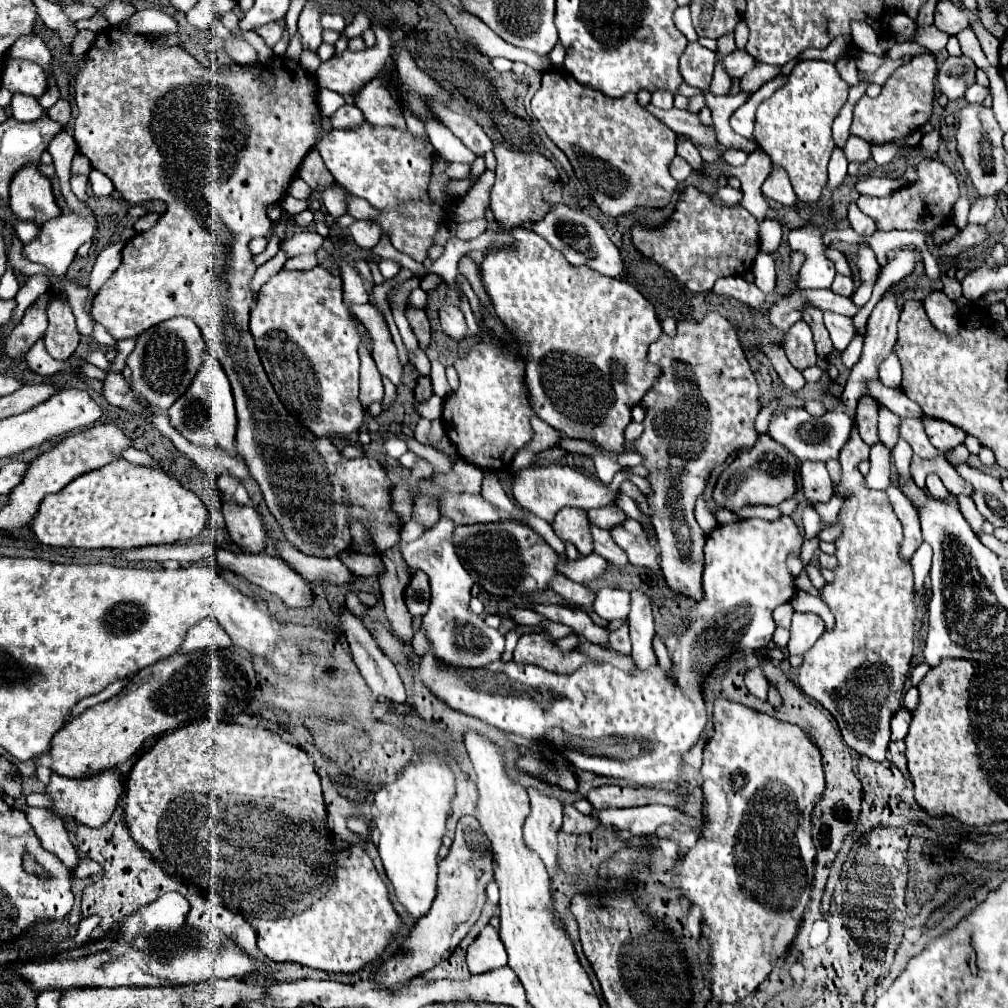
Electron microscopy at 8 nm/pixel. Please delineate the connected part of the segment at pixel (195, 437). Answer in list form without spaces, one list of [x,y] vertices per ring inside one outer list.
[[[204,349],[202,351],[202,365],[192,381],[192,385],[186,389],[186,393],[168,409],[170,423],[174,429],[178,429],[188,441],[204,445],[212,449],[214,445],[228,449],[230,453],[236,453],[236,409],[234,409],[234,397],[230,381],[218,363],[218,359]]]

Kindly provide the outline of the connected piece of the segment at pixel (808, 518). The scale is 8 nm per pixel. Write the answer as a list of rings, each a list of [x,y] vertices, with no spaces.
[[[806,507],[802,511],[802,523],[804,523],[804,536],[805,540],[812,539],[824,529],[822,521],[820,521],[820,515],[814,507]]]

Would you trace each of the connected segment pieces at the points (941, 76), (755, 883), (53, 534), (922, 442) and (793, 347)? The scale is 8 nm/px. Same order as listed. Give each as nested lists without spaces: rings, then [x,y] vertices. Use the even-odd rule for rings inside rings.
[[[948,57],[938,69],[938,85],[940,93],[946,95],[948,101],[956,101],[964,97],[964,91],[974,83],[976,65],[968,57]]]
[[[716,699],[714,729],[714,737],[704,747],[704,763],[700,769],[704,821],[694,829],[698,835],[696,847],[678,859],[676,871],[682,897],[702,909],[702,925],[710,931],[706,935],[710,999],[716,1003],[738,1003],[754,993],[770,975],[778,957],[792,943],[806,903],[810,901],[816,857],[810,835],[810,813],[822,795],[824,773],[820,751],[812,739],[798,725],[784,723],[774,715],[758,713],[728,699]]]
[[[124,459],[70,481],[62,491],[46,495],[30,521],[40,543],[80,549],[132,549],[190,541],[208,527],[210,511],[202,499],[184,489],[162,469],[136,467]]]
[[[921,418],[903,419],[900,424],[900,437],[906,439],[913,453],[923,459],[934,459],[940,455],[940,451],[928,440]]]
[[[798,321],[790,327],[786,339],[784,339],[784,349],[786,357],[798,371],[816,365],[816,351],[814,351],[814,341],[812,341],[812,331],[806,321]]]

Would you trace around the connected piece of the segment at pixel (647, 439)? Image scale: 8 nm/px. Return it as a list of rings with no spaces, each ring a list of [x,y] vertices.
[[[708,313],[700,321],[692,317],[678,319],[676,323],[676,335],[662,333],[658,341],[650,345],[648,351],[648,363],[660,367],[660,375],[642,397],[642,409],[646,413],[642,425],[644,433],[624,447],[626,453],[638,453],[642,457],[642,467],[648,469],[646,481],[650,483],[648,505],[652,509],[650,521],[654,525],[660,553],[662,553],[662,575],[672,591],[684,593],[694,601],[702,599],[702,565],[704,565],[704,543],[706,535],[702,533],[696,517],[694,517],[694,505],[698,495],[702,495],[706,487],[706,479],[710,477],[712,469],[716,465],[722,465],[734,451],[748,449],[758,441],[756,431],[756,415],[762,409],[760,397],[760,385],[756,381],[756,375],[748,363],[746,349],[742,347],[738,333],[734,325],[724,319],[720,313]]]

